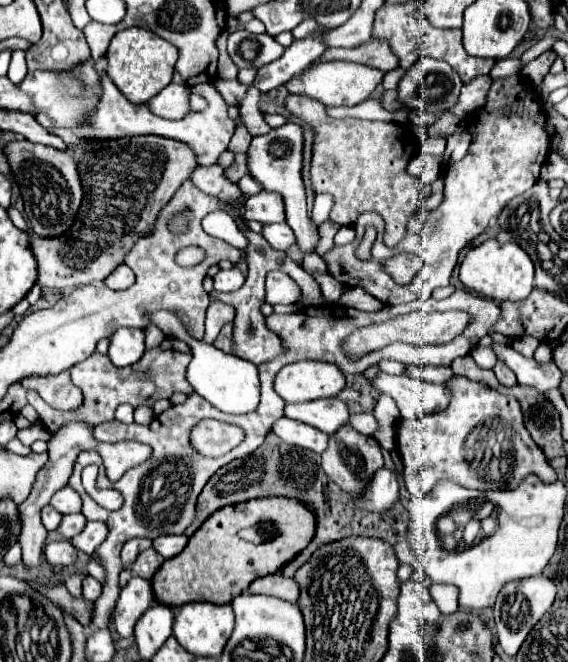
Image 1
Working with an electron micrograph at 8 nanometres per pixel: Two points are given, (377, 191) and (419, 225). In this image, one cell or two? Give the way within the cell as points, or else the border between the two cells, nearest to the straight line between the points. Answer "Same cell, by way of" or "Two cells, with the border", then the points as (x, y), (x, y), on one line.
Two cells, with the border (397, 243), (406, 235), (406, 226), (410, 218), (413, 218), (414, 214), (419, 212), (419, 209), (424, 208)

